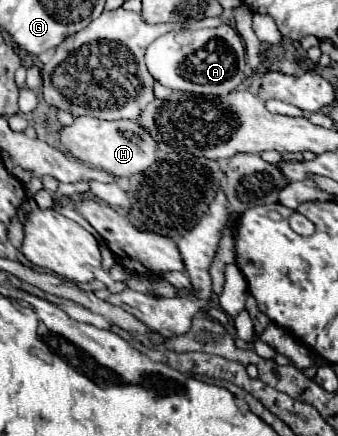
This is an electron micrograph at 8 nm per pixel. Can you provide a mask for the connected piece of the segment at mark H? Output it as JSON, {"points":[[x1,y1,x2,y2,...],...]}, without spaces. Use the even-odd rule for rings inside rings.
{"points":[[77,117,73,125,63,127,61,143,77,159,91,163,115,177,131,177,149,169,157,159,157,141,151,137,149,129,137,121,103,121,95,117]]}

